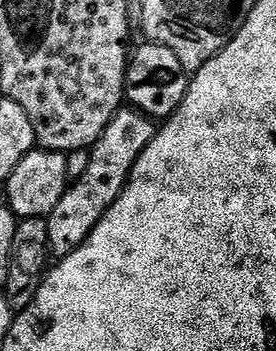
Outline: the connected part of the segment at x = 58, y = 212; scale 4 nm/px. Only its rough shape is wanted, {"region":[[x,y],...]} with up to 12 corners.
{"region":[[122,108],[47,219],[71,256],[129,183],[154,119]]}

